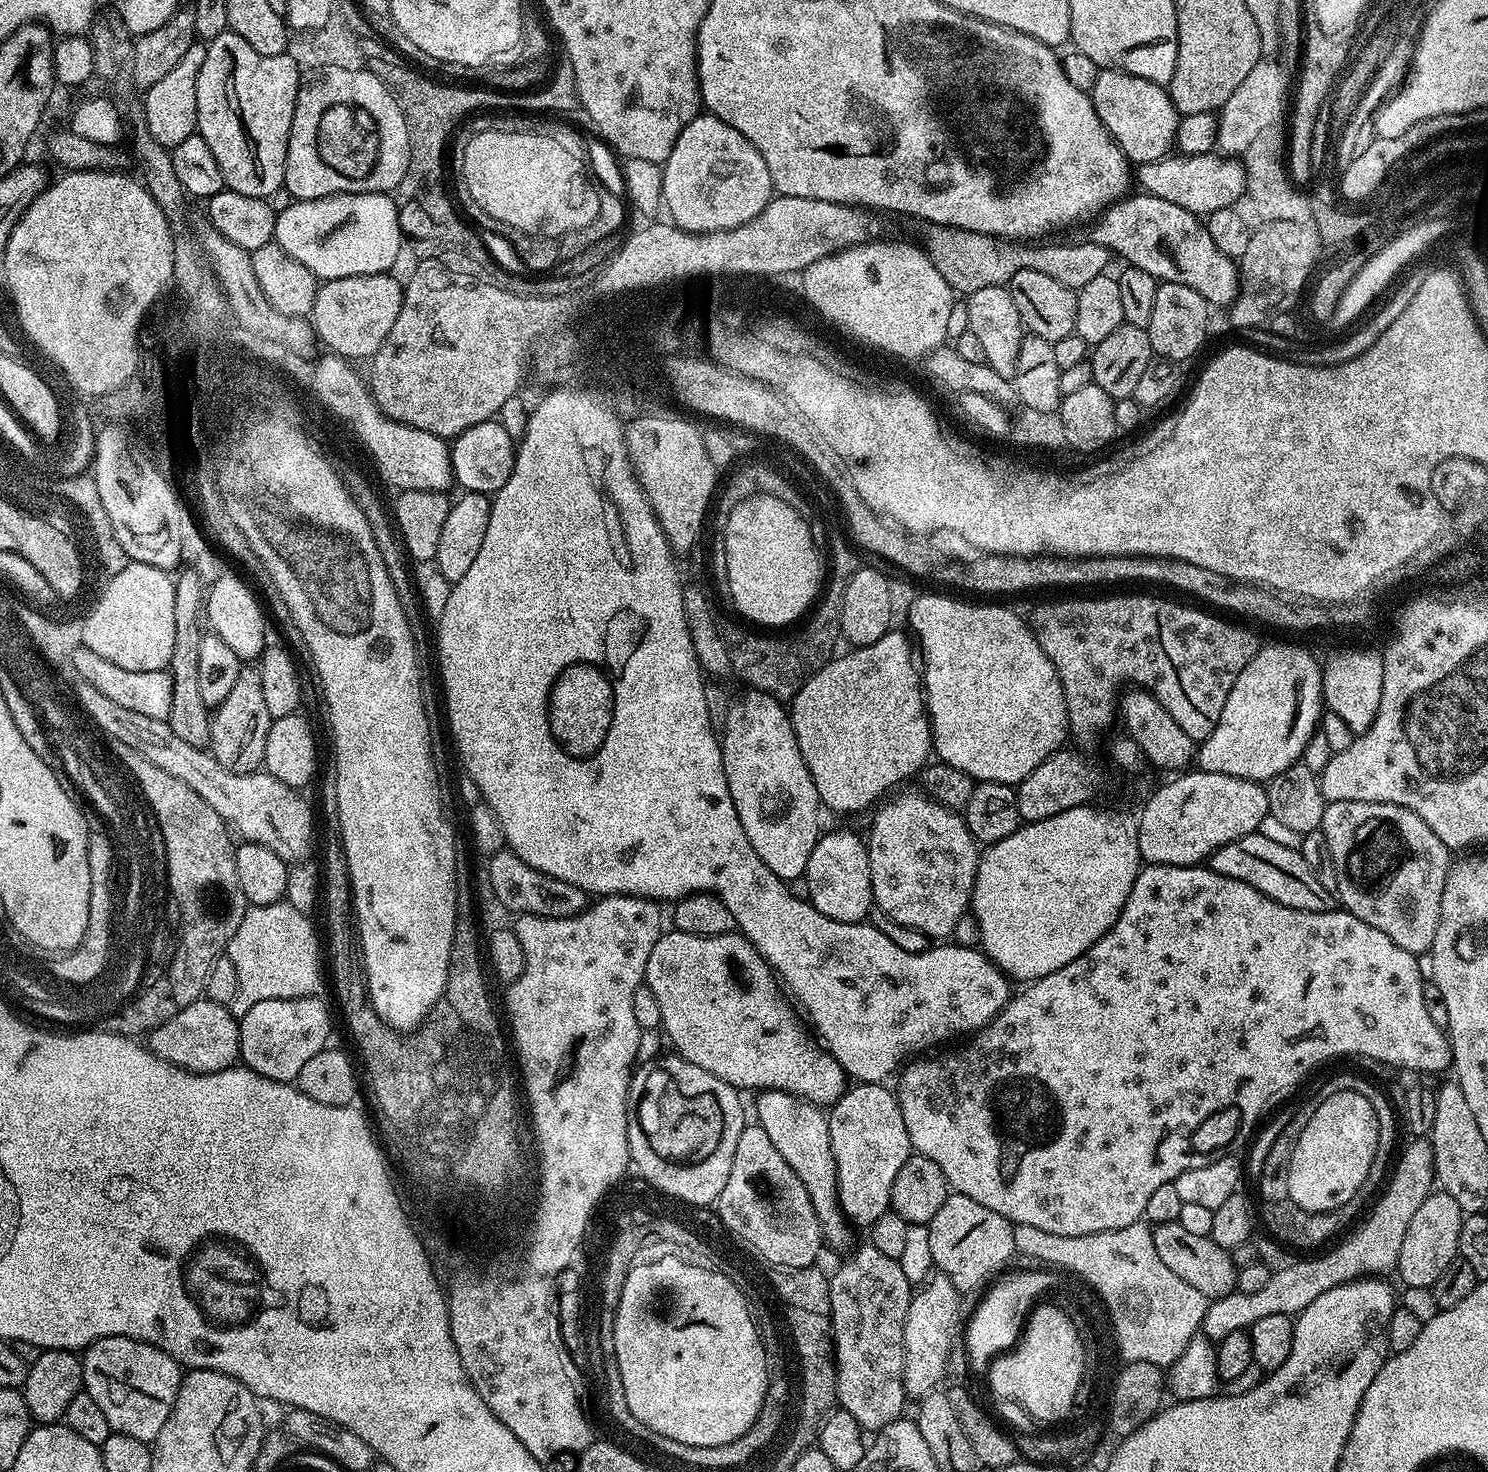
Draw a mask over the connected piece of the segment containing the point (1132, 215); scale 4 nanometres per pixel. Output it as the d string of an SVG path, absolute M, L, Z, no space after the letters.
M1147 194L1140 196L1125 195L1108 205L1099 216L1091 221L1087 239L1091 243L1108 249L1109 253L1121 256L1125 265L1146 270L1156 281L1169 284L1178 282L1182 286L1190 286L1190 290L1198 290L1204 301L1213 309L1227 309L1232 305L1240 291L1240 278L1237 261L1222 254L1210 238L1207 227L1202 223L1201 217L1193 212L1182 210L1182 206L1174 206L1174 202L1166 202L1166 198L1158 198Z

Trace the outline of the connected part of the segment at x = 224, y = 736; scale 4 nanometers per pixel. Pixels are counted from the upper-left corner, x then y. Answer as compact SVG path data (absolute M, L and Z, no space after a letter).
M241 667L238 682L230 690L226 702L215 708L210 716L210 751L216 763L236 776L257 771L263 765L266 754L266 734L274 723L270 709L266 707L266 698L262 695L262 674L259 667Z

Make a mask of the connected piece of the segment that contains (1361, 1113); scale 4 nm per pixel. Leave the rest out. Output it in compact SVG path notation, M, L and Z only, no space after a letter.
M1338 1093L1316 1107L1290 1161L1288 1199L1306 1211L1333 1211L1349 1202L1366 1180L1378 1148L1378 1119L1362 1094Z

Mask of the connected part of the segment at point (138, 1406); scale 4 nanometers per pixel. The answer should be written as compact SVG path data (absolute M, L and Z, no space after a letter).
M107 1336L93 1340L83 1349L82 1359L83 1391L88 1392L94 1402L98 1402L112 1431L151 1445L158 1438L158 1430L166 1426L170 1410L174 1410L182 1379L182 1365L158 1346L126 1336Z

